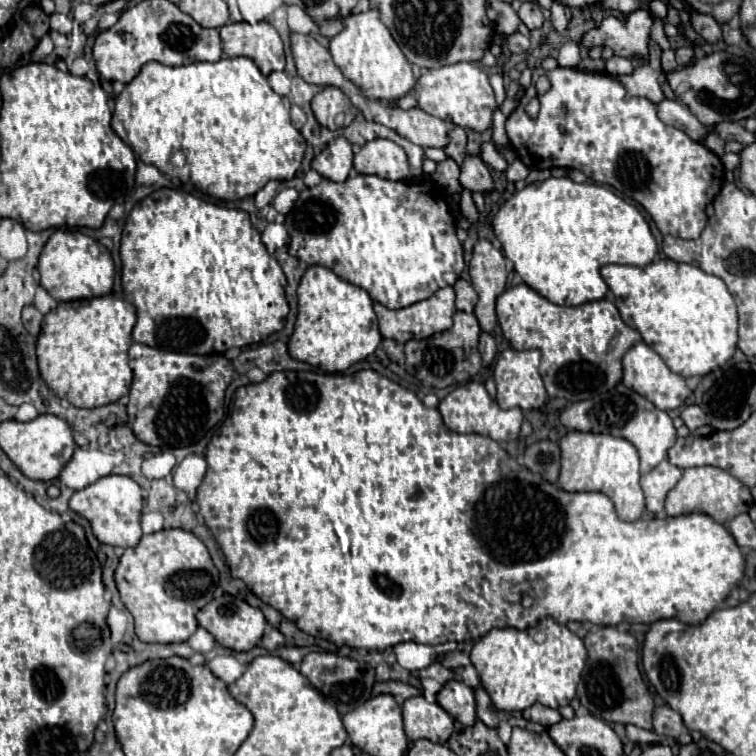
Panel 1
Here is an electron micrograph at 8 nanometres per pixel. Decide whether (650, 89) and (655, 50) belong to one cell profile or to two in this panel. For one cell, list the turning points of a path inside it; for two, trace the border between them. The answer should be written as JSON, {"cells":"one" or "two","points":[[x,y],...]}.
{"cells":"one","points":[[655,70]]}

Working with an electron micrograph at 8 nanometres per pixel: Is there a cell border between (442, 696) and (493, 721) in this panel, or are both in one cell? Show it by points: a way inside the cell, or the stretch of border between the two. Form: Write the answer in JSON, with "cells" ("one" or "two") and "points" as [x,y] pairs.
{"cells":"two","points":[[474,690],[476,714],[478,718]]}

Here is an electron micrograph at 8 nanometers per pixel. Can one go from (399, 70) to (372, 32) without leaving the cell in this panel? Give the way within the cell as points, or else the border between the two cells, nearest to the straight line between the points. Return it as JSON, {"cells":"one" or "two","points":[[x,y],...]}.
{"cells":"one","points":[[383,51]]}

